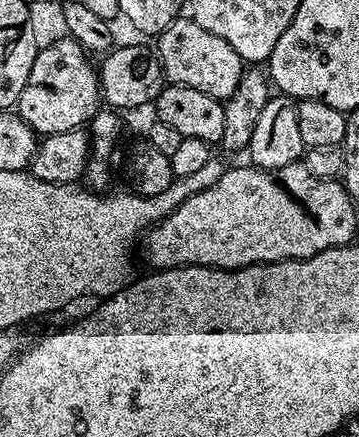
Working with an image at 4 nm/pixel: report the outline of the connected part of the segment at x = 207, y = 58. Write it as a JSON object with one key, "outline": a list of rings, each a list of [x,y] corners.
{"outline":[[[190,16],[176,17],[173,23],[169,23],[169,27],[165,27],[163,33],[158,34],[157,41],[159,62],[164,78],[170,84],[205,91],[205,95],[213,95],[221,102],[226,102],[233,91],[237,91],[237,85],[241,83],[245,72],[245,62],[241,55],[237,55],[237,51],[233,51],[225,39],[205,31],[205,27],[192,21]]]}

